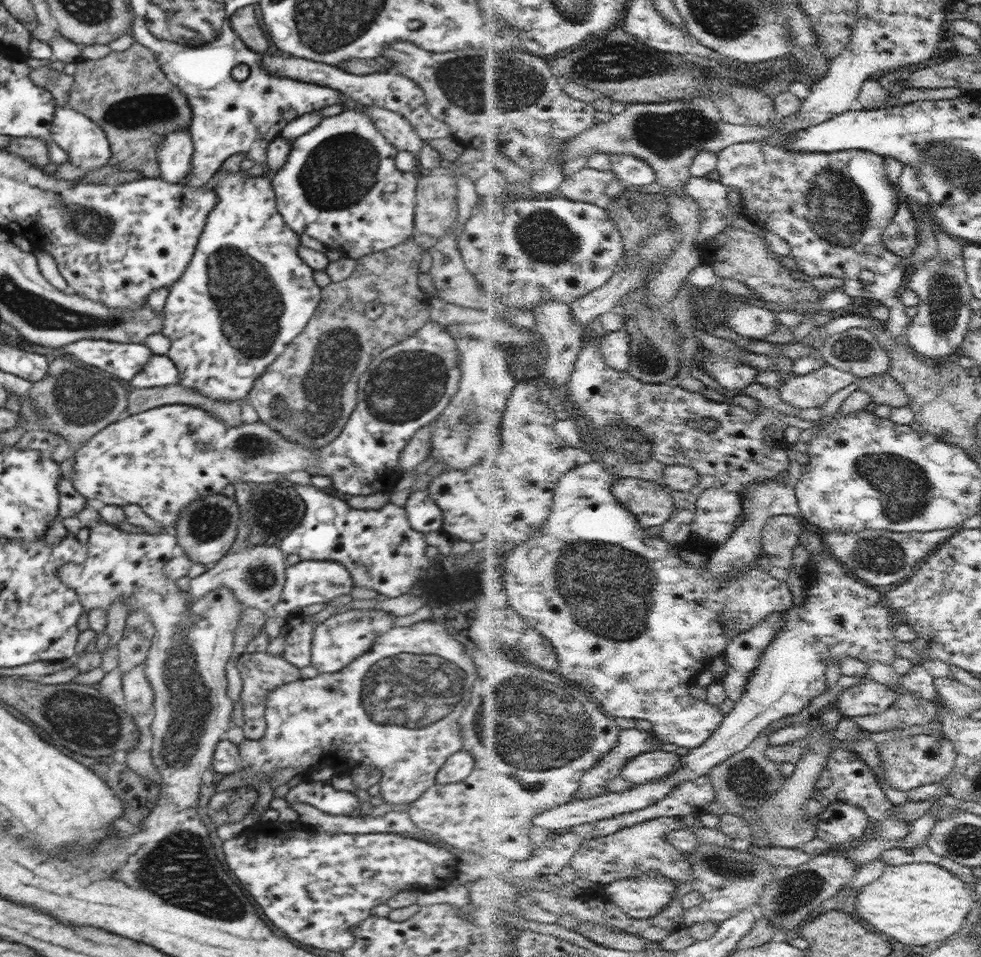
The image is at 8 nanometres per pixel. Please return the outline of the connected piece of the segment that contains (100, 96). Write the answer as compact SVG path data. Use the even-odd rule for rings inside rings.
M134 42L124 51L111 51L98 60L79 60L73 84L69 89L68 106L93 120L105 132L111 157L124 171L140 171L145 178L161 178L158 168L158 151L165 133L189 128L192 112L187 96L161 71L155 52Z

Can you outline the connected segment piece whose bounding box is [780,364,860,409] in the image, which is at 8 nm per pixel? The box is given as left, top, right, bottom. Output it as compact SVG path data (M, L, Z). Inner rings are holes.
M828 364L806 376L794 373L793 377L782 381L780 394L786 403L794 407L818 408L840 390L859 381L860 377L853 372L838 370Z

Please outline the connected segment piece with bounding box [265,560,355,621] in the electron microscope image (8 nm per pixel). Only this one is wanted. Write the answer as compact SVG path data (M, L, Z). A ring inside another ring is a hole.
M301 560L286 569L285 585L280 597L280 601L275 604L275 608L265 610L265 620L270 620L271 616L278 618L288 618L289 614L302 606L310 604L328 603L342 594L350 594L355 586L351 574L343 564L331 560Z

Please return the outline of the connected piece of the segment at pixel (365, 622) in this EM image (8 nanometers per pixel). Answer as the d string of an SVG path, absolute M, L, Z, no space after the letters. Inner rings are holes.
M344 610L332 615L314 628L311 647L311 666L321 674L339 672L356 658L370 651L380 635L394 627L395 615L383 610Z

